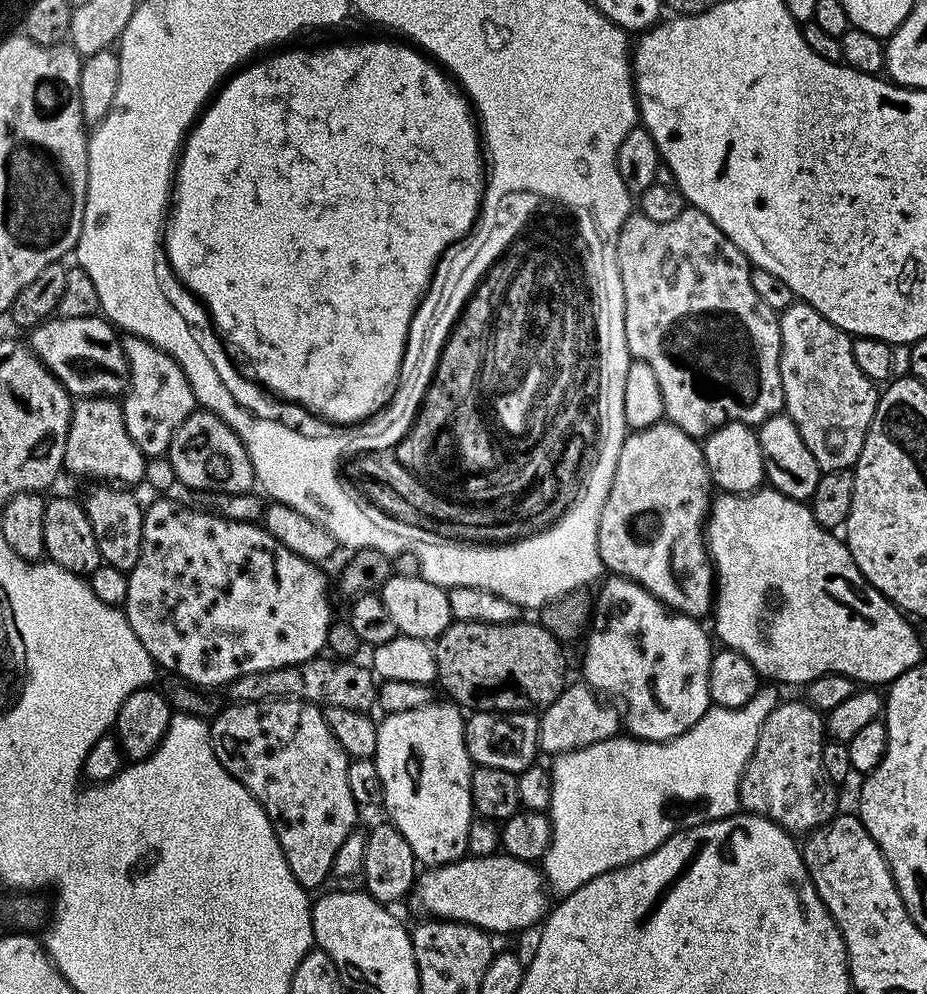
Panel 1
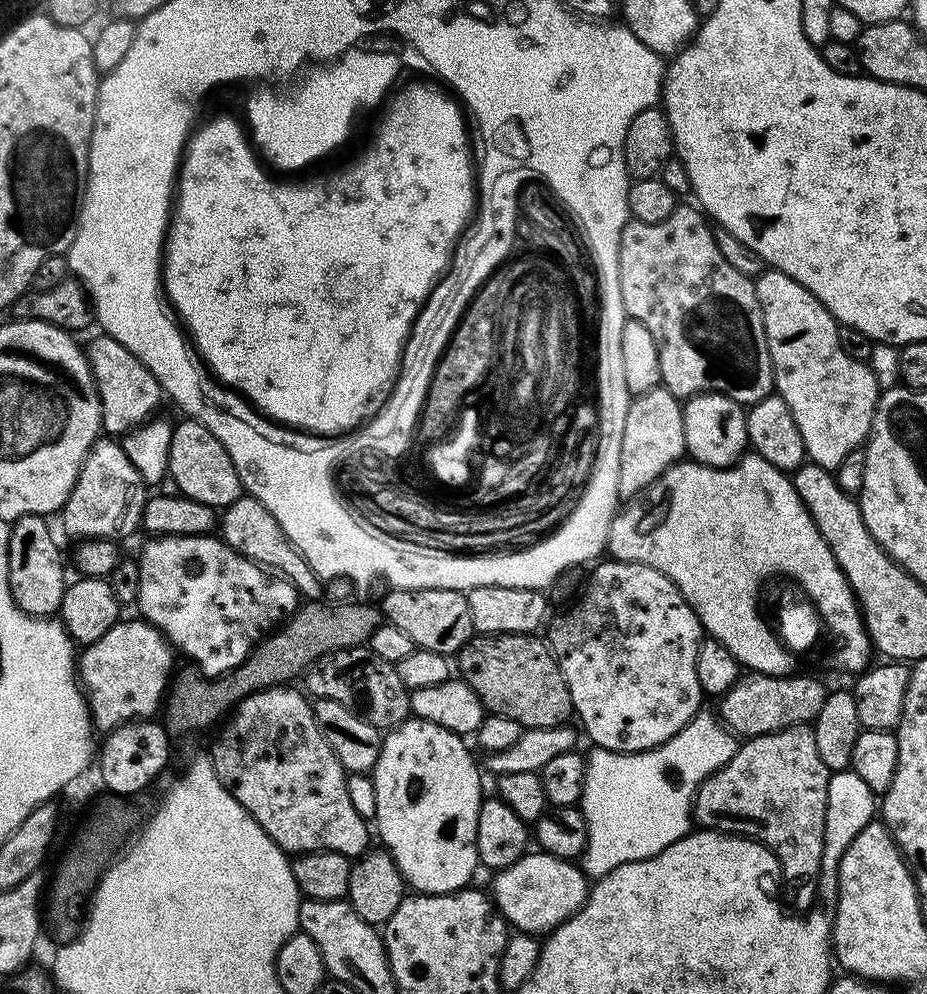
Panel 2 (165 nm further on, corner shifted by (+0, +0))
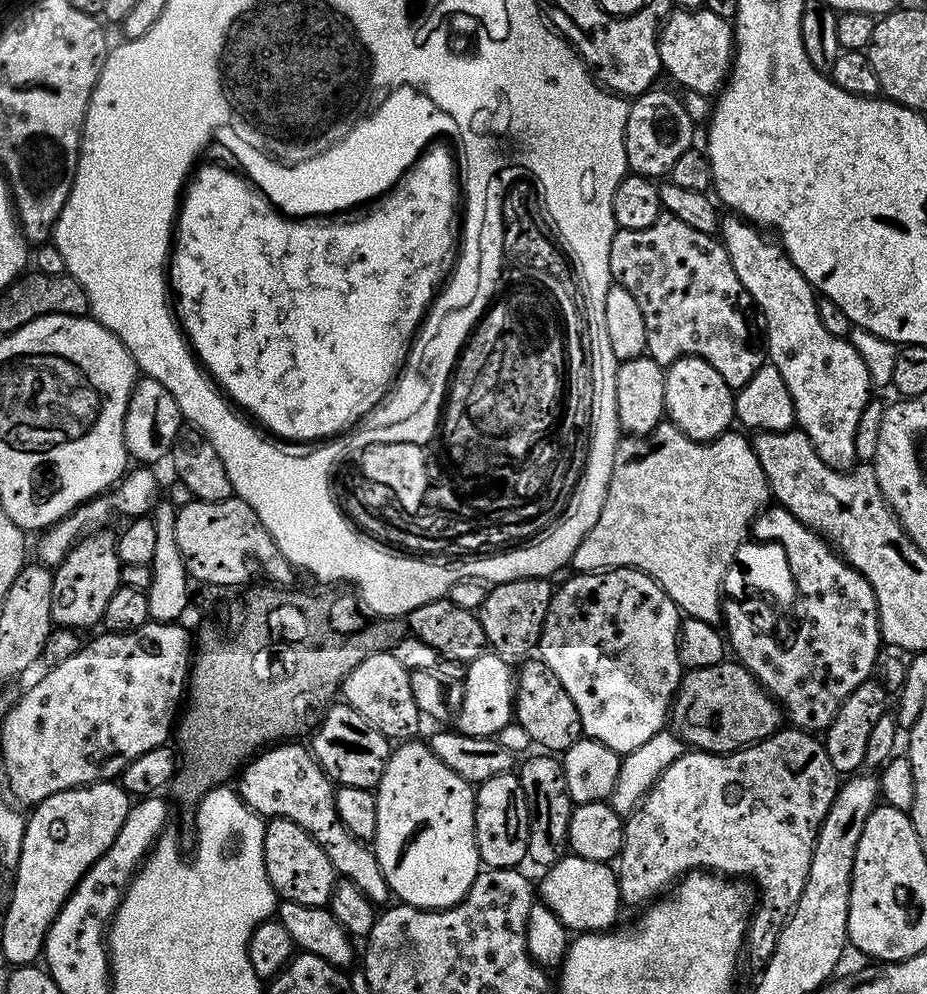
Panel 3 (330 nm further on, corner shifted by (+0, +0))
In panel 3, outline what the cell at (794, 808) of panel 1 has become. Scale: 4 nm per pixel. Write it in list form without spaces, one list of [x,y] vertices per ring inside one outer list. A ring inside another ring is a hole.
[[[791,726],[781,727],[780,731],[772,736],[767,736],[766,739],[759,740],[756,744],[749,744],[746,748],[739,748],[736,752],[717,754],[715,752],[685,750],[677,760],[670,762],[670,766],[666,766],[666,770],[662,770],[660,777],[653,782],[652,789],[640,799],[635,810],[627,813],[624,820],[624,837],[618,857],[620,868],[615,869],[616,878],[620,881],[621,901],[625,905],[647,905],[649,902],[655,901],[665,890],[671,889],[672,885],[686,872],[707,870],[723,874],[728,878],[747,878],[758,889],[758,899],[755,901],[752,919],[748,925],[746,956],[749,956],[758,966],[766,965],[771,955],[774,954],[779,932],[791,917],[798,898],[802,898],[802,886],[806,886],[806,874],[810,874],[810,858],[812,857],[812,848],[816,845],[816,834],[834,802],[841,783],[841,773],[834,770],[834,762],[830,762],[830,754],[826,754],[823,743],[813,733]]]

